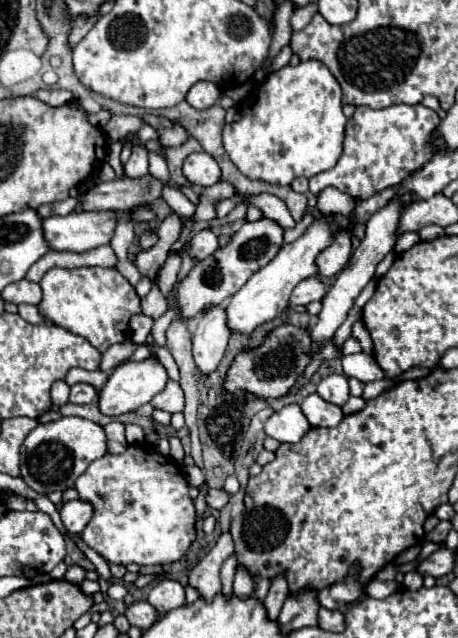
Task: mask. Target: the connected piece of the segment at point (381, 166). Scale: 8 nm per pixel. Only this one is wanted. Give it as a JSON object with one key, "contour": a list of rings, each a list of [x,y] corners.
{"contour":[[[398,104],[384,110],[356,106],[354,116],[346,124],[344,150],[340,160],[332,170],[310,178],[310,192],[318,194],[326,186],[334,186],[356,200],[368,200],[376,192],[400,184],[412,170],[422,168],[424,162],[434,156],[434,146],[442,144],[438,138],[432,140],[430,136],[436,130],[438,122],[438,114],[422,104]]]}

